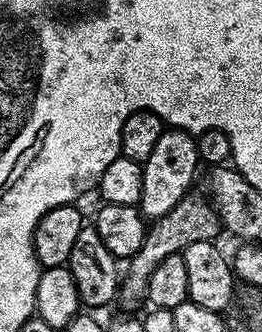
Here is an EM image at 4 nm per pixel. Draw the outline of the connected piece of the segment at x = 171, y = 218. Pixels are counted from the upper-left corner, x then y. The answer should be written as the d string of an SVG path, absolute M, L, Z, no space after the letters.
M187 194L180 202L176 202L176 206L172 206L172 210L168 210L168 214L164 214L147 227L144 246L140 246L138 253L130 257L125 265L116 297L119 305L122 303L126 308L134 308L138 303L146 300L148 278L152 278L152 270L156 270L156 266L160 266L164 258L181 254L188 246L192 246L192 242L219 239L218 232L223 231L222 219L218 217L213 203L205 195L194 195Z

